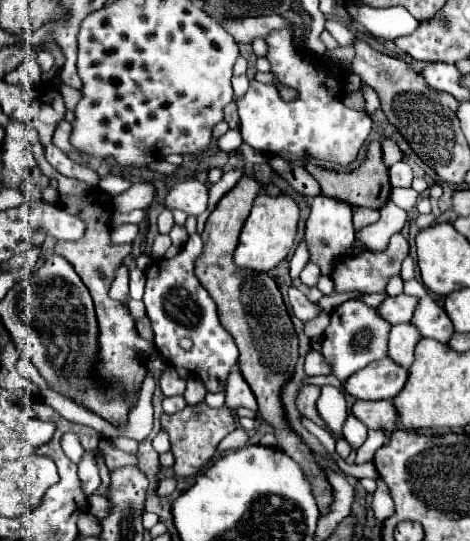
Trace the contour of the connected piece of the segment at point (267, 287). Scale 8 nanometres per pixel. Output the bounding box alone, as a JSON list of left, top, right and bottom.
[196,177,334,515]

